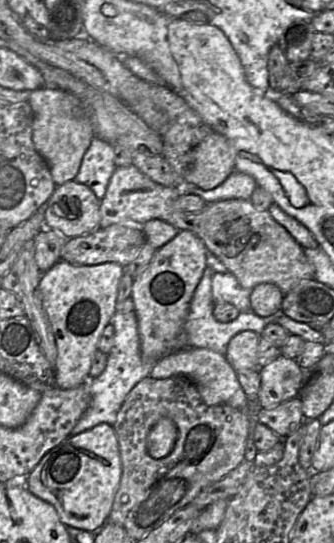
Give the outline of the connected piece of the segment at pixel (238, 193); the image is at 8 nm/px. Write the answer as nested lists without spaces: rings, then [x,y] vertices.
[[[234,170],[220,185],[213,189],[203,190],[195,186],[183,185],[182,192],[194,193],[208,203],[227,199],[249,200],[256,186],[257,183],[251,175]]]

